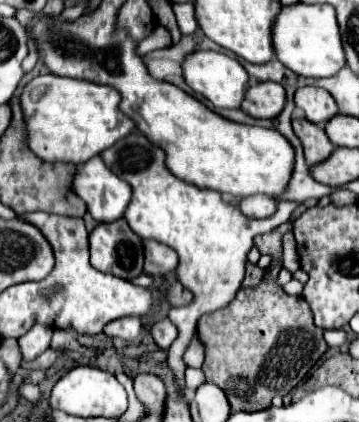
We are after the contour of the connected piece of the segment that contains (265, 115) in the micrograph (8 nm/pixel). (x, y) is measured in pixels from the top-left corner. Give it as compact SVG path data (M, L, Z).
M254 83L240 105L244 113L256 119L276 119L284 107L284 87L276 83Z

